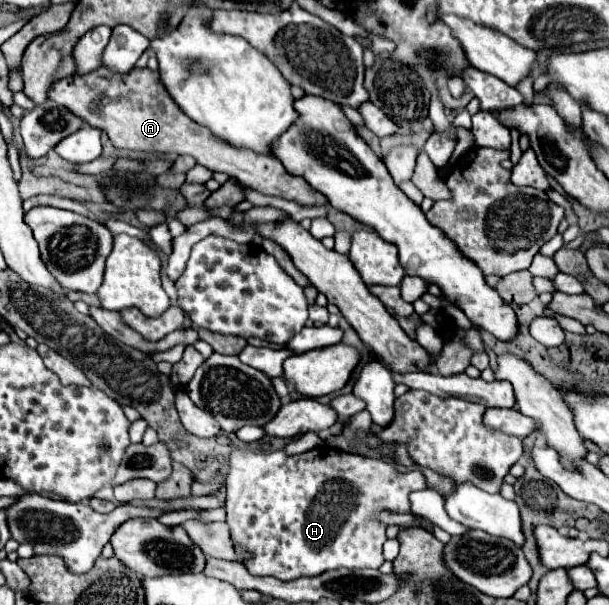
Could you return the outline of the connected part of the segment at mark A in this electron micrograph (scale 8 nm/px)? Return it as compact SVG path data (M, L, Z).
M97 68L83 76L73 74L57 80L47 92L47 98L73 110L79 118L85 118L89 126L107 132L115 148L181 156L189 154L211 172L225 172L227 176L239 180L243 186L249 186L261 194L279 196L299 202L303 206L327 204L327 198L321 192L313 190L303 178L291 176L281 164L277 164L275 158L269 158L267 154L257 154L253 150L235 148L217 136L213 138L213 134L205 126L193 122L173 102L173 98L161 84L159 72L151 72L147 68L133 68L129 74L109 74L109 70L105 68Z

